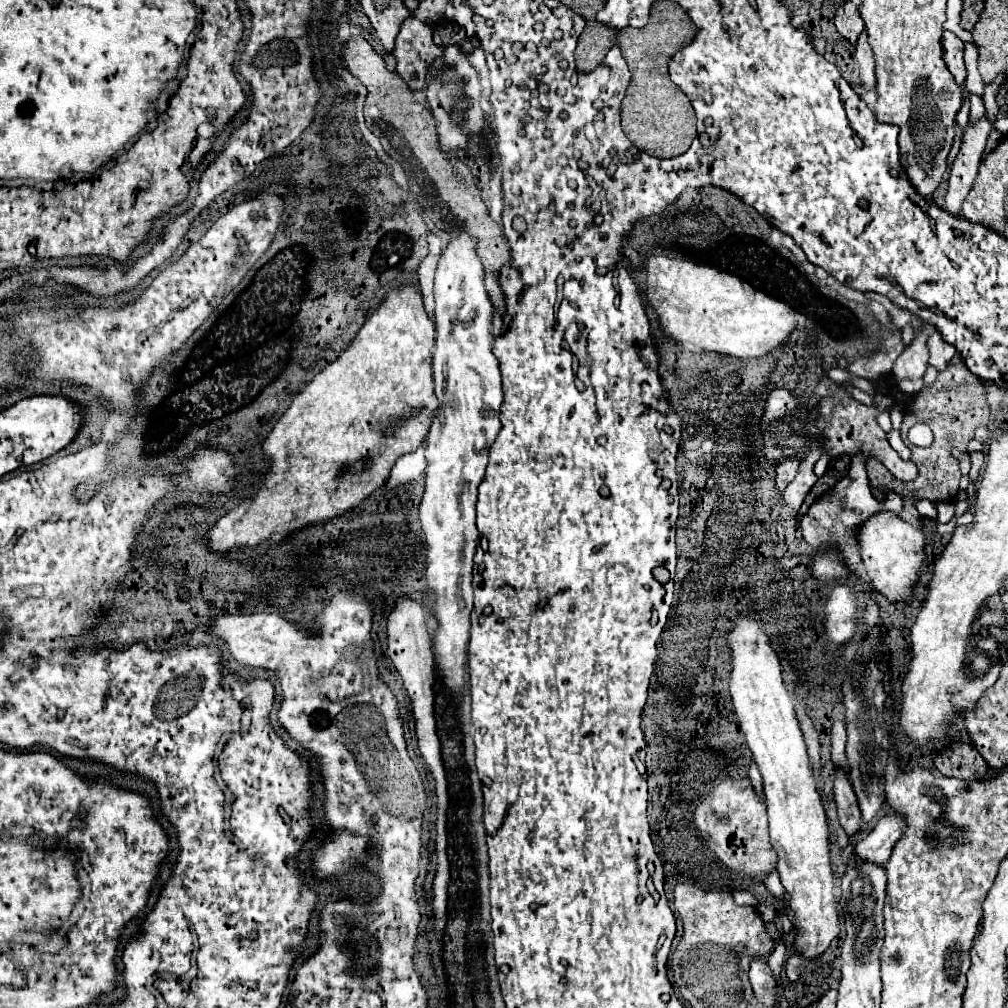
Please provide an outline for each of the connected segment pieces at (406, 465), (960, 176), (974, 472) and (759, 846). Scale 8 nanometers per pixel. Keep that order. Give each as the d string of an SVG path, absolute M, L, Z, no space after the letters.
M423 441L413 453L403 455L395 463L387 487L399 487L409 481L415 481L425 473L425 469L427 469L427 461L425 461L425 441Z
M983 117L977 125L969 125L965 139L961 143L959 155L953 161L945 209L955 217L961 215L961 205L963 205L963 201L965 201L967 193L971 191L971 185L977 177L977 167L981 163L989 131L991 131L991 125L989 125L987 117Z
M971 453L971 473L969 473L969 477L977 479L979 473L983 471L983 465L985 465L985 455L983 453Z
M723 779L707 797L699 801L695 823L725 867L745 871L747 875L767 875L775 869L777 853L769 843L767 809L755 797L749 779Z

